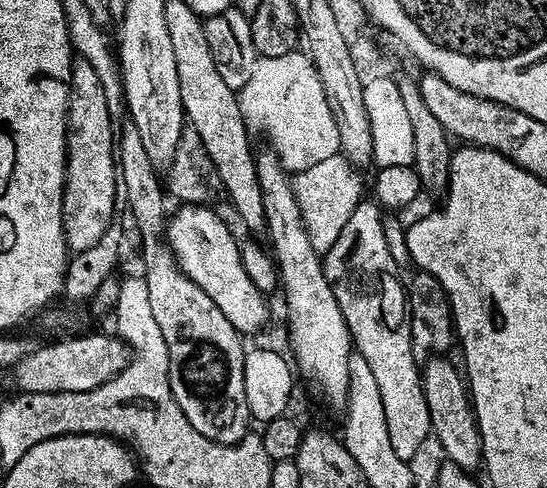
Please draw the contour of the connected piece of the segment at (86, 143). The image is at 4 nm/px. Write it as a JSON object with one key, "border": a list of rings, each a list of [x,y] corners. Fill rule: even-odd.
{"border":[[[78,57],[73,60],[66,114],[66,184],[62,194],[62,229],[66,233],[67,248],[74,253],[101,244],[113,221],[120,172],[116,162],[116,123],[110,120],[106,85],[87,59]]]}

